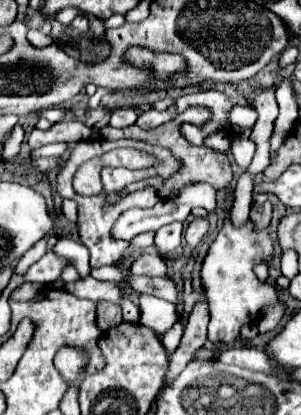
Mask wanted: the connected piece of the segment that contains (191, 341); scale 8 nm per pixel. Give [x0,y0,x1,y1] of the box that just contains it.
[165,301,209,387]

